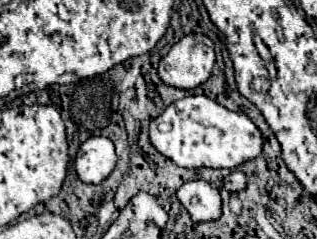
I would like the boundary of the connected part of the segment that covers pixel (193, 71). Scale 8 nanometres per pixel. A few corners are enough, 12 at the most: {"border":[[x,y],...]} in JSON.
{"border":[[187,34],[161,58],[167,86],[195,88],[211,76],[213,42]]}

